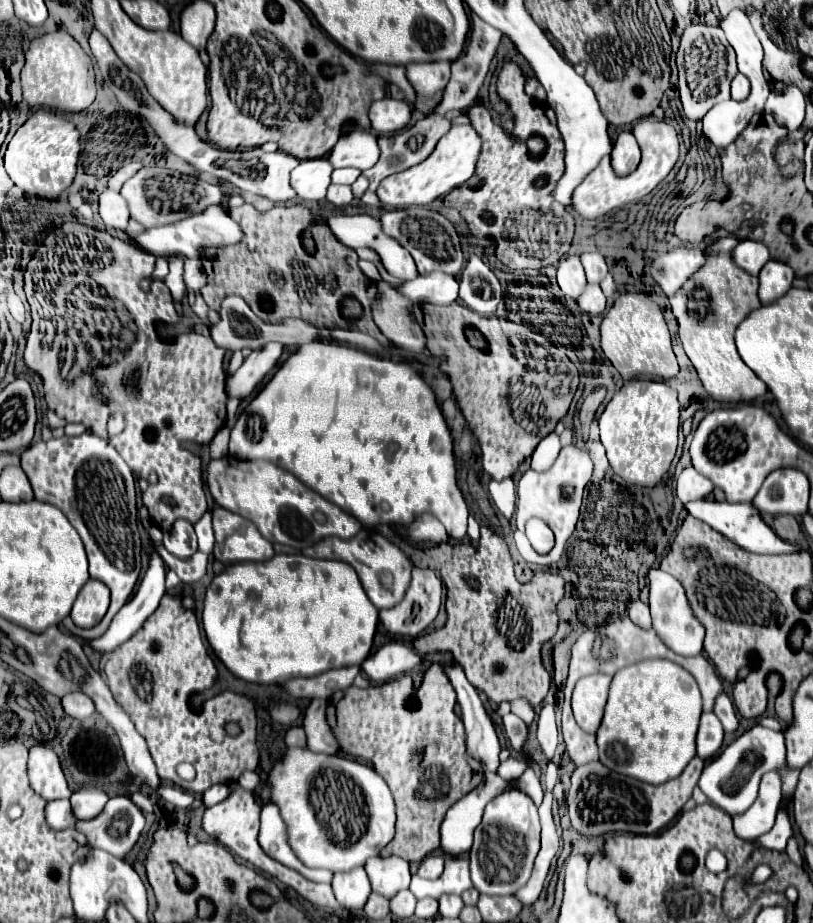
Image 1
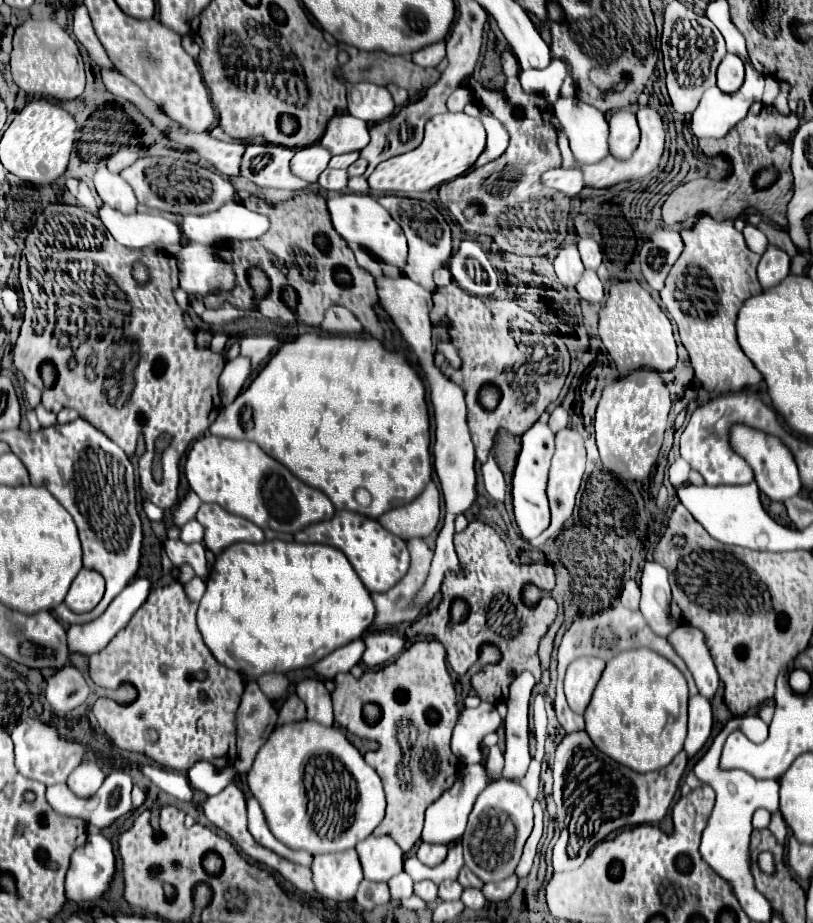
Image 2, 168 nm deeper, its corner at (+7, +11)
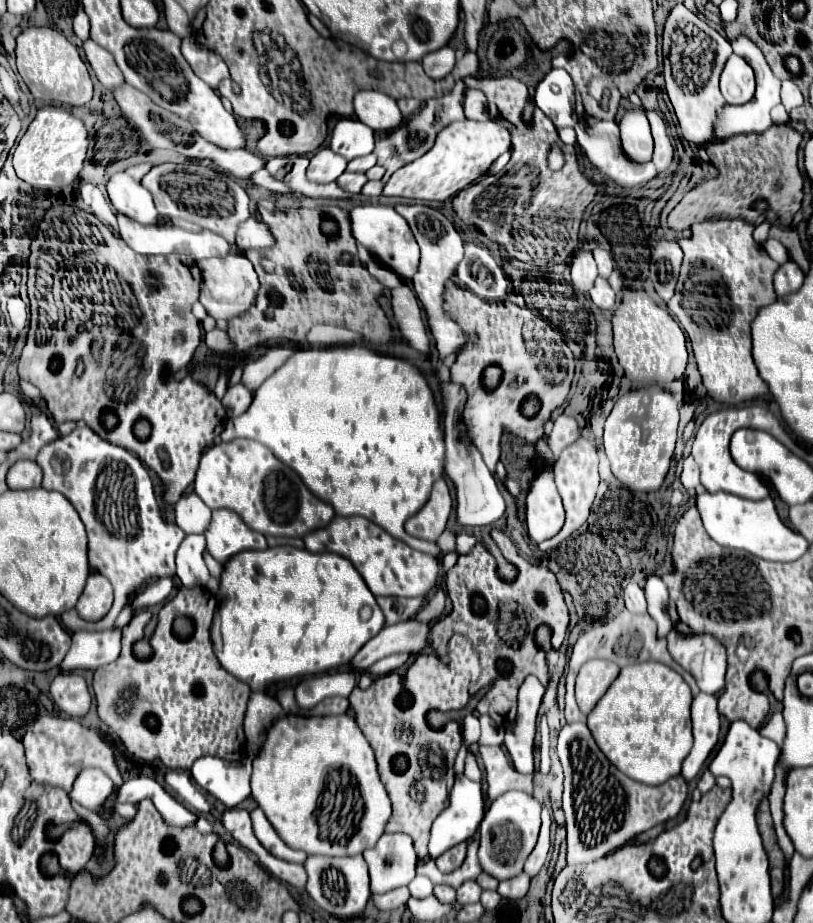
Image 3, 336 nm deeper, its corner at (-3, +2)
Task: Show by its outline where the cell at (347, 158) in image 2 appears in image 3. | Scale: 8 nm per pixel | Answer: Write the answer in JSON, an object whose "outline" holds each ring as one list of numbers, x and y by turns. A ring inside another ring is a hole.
{"outline":[[370,153,370,155,356,157,356,159,348,161,348,171,352,171,352,173,366,173,374,165,376,165,376,155]]}

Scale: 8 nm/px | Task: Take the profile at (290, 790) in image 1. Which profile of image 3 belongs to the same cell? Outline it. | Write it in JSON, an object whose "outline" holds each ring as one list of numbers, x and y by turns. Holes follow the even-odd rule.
{"outline":[[290,713,278,721,274,721,266,733,266,739,260,747,258,757,254,759,254,771,252,771,250,785,252,785,254,801,264,811,268,821,276,827,276,833,284,839,284,843,294,849,302,849,308,855,332,855,332,857,358,855,364,849,370,849,376,845,376,841,384,833,384,825,388,823,388,819,392,815,388,793,378,777,374,751,372,751,370,743,366,741,364,733,360,731,356,719,348,713,326,715,326,717,306,717,306,715],[334,769,348,769,348,773,350,773,350,777,348,777,350,819,348,819,348,829,342,829,340,841,320,839,320,827,318,827,318,821,314,815,314,811,318,807,318,797,326,789,326,775]]}

